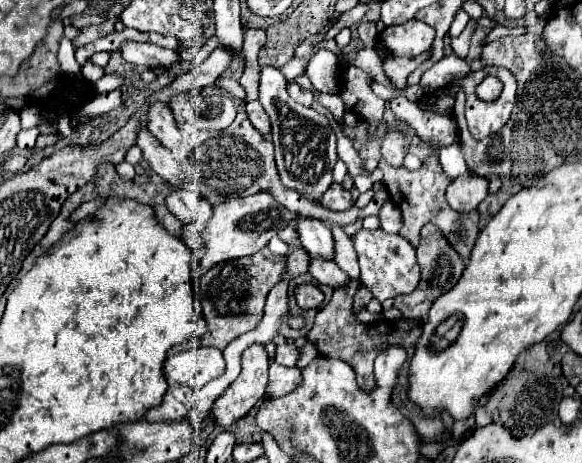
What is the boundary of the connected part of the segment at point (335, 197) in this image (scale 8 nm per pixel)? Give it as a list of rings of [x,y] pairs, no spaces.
[[[332,183],[332,187],[322,195],[320,201],[330,211],[346,211],[348,207],[354,205],[354,199],[352,199],[350,191],[346,191],[340,183]]]

